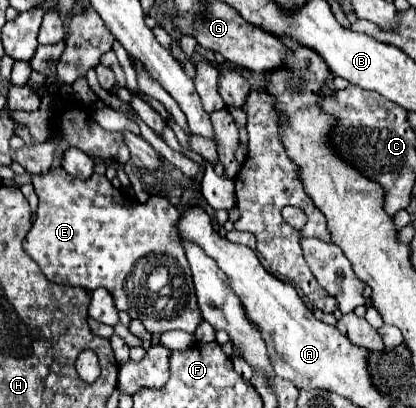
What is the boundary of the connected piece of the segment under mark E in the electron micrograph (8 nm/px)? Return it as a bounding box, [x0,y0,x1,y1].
[24,167,202,335]

